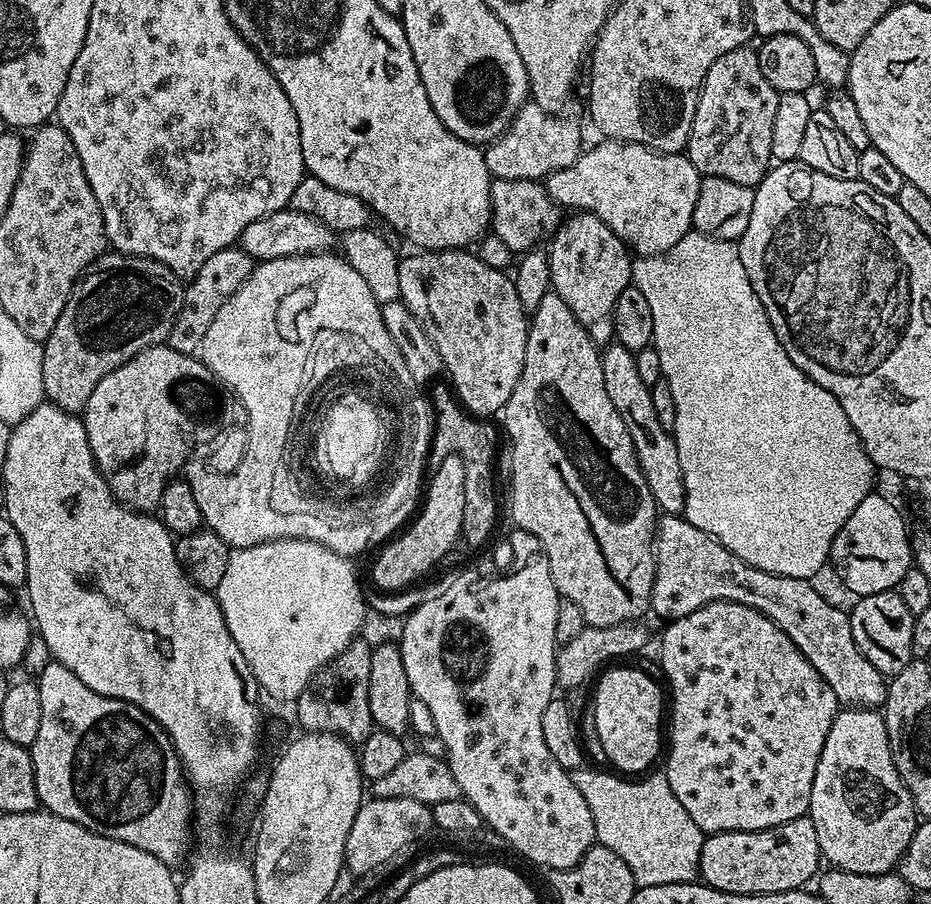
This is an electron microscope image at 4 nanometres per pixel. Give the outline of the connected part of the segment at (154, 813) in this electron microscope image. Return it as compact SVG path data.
M48 662L40 672L38 683L42 698L42 723L38 726L38 738L34 738L30 751L34 762L34 786L41 805L56 816L86 826L86 830L94 830L118 842L130 842L130 846L138 846L138 850L154 854L154 858L164 864L183 865L189 855L190 785L172 739L164 733L162 725L130 702L90 690L86 682L70 674L70 670L61 664Z

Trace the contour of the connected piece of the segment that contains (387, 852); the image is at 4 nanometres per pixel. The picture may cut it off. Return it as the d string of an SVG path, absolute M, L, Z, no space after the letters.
M368 798L363 801L354 818L353 825L346 838L344 865L353 877L366 874L366 870L374 870L374 866L382 866L392 862L403 848L420 840L428 831L433 831L431 807L422 802L414 802L414 798Z

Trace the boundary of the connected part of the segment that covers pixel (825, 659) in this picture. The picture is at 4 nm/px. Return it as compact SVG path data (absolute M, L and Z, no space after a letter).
M664 514L656 522L656 573L654 574L654 586L652 587L651 611L661 616L661 621L677 620L686 614L694 614L702 606L710 602L738 602L742 606L750 606L758 610L770 622L774 622L802 650L804 657L822 674L826 686L834 690L834 698L841 704L850 708L879 709L886 702L888 693L888 680L877 668L866 662L866 654L858 650L858 642L854 642L854 630L850 630L850 618L845 609L831 604L818 589L812 580L799 580L798 578L786 578L778 574L770 574L766 570L758 570L742 558L738 558L726 546L722 546L710 534L698 530L685 520L680 514Z

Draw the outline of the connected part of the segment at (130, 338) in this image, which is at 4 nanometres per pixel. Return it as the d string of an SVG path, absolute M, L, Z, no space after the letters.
M115 250L105 251L93 264L88 265L83 276L77 280L50 338L43 341L42 386L49 404L56 404L63 412L83 413L94 386L106 378L118 366L134 358L142 350L163 345L170 334L170 326L178 318L178 310L184 301L185 285L162 262L145 256L125 256Z

